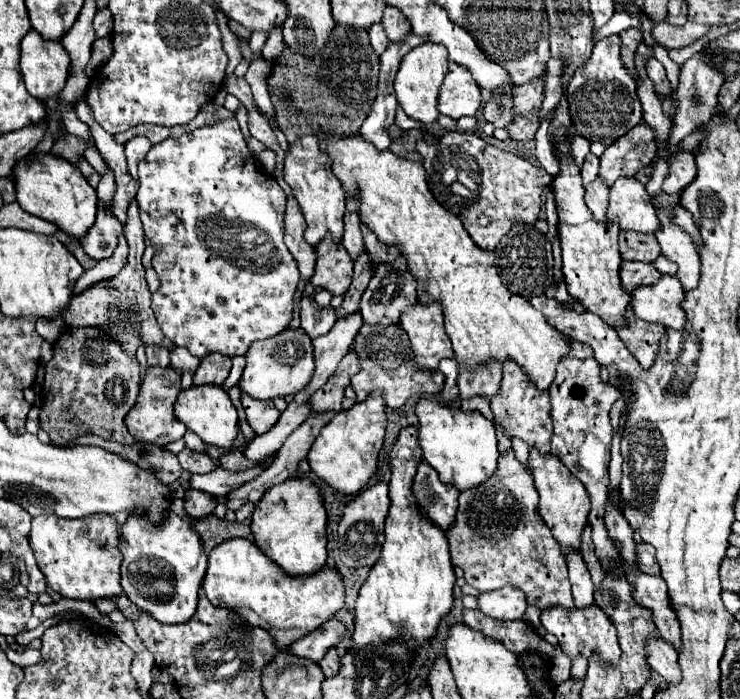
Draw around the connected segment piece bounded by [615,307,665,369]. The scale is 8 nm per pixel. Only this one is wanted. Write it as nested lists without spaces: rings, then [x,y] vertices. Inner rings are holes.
[[[631,307],[627,309],[625,319],[627,319],[627,327],[617,327],[615,331],[619,333],[621,341],[627,345],[627,349],[631,351],[631,355],[635,355],[635,359],[641,363],[641,367],[643,369],[649,369],[653,365],[653,353],[659,349],[659,339],[663,335],[661,329],[665,329],[665,327],[659,327],[659,325],[653,325],[653,323],[647,323],[647,321],[641,321],[639,317],[633,315]]]

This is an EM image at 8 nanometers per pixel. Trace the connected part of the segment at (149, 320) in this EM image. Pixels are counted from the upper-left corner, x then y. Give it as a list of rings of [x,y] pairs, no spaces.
[[[133,201],[127,211],[127,223],[125,223],[125,237],[129,243],[129,261],[127,265],[111,279],[99,281],[93,287],[85,289],[83,293],[75,295],[71,299],[71,305],[63,311],[63,319],[69,327],[79,329],[79,327],[97,327],[101,329],[111,341],[119,343],[127,355],[135,357],[135,351],[139,345],[157,345],[165,347],[167,351],[173,351],[175,345],[163,335],[161,327],[157,325],[157,319],[151,311],[151,291],[145,281],[145,269],[141,265],[141,257],[145,251],[145,233],[141,227],[139,219],[139,209],[137,203]]]

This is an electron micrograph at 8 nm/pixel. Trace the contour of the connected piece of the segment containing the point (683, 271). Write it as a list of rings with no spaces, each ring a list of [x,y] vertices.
[[[669,211],[659,213],[661,231],[657,231],[657,241],[661,245],[661,253],[679,265],[677,279],[683,291],[691,291],[695,283],[699,283],[701,263],[696,249],[693,249],[691,237],[667,217]]]

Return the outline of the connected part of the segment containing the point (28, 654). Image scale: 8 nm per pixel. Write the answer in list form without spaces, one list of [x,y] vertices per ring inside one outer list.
[[[7,647],[7,649],[5,649],[5,655],[7,655],[7,659],[9,659],[13,665],[19,665],[21,669],[25,669],[25,667],[33,665],[33,663],[35,663],[35,661],[39,661],[39,657],[41,657],[41,653],[39,653],[39,651],[27,649],[25,653],[19,653],[19,651],[11,649],[11,647]]]

